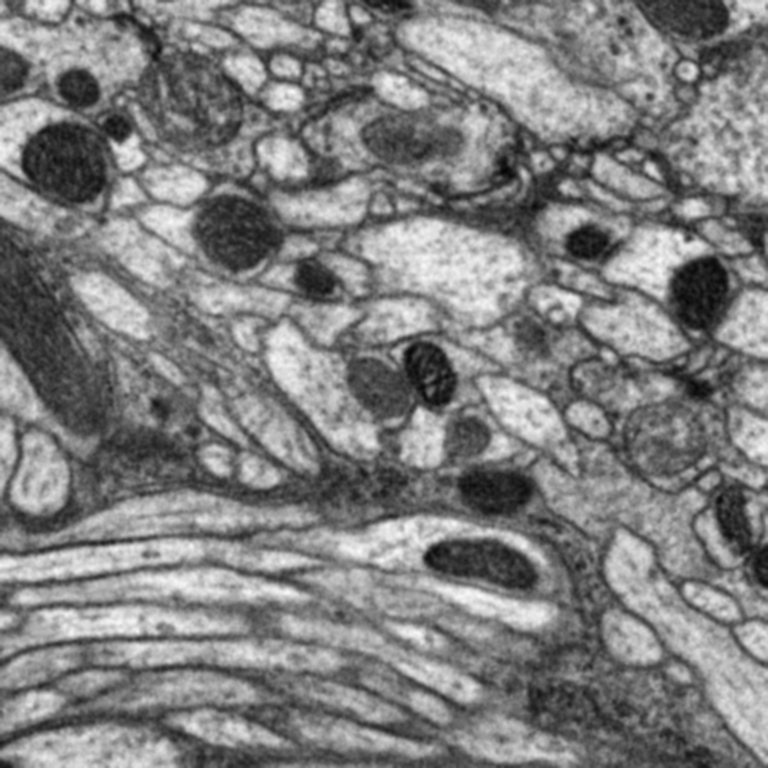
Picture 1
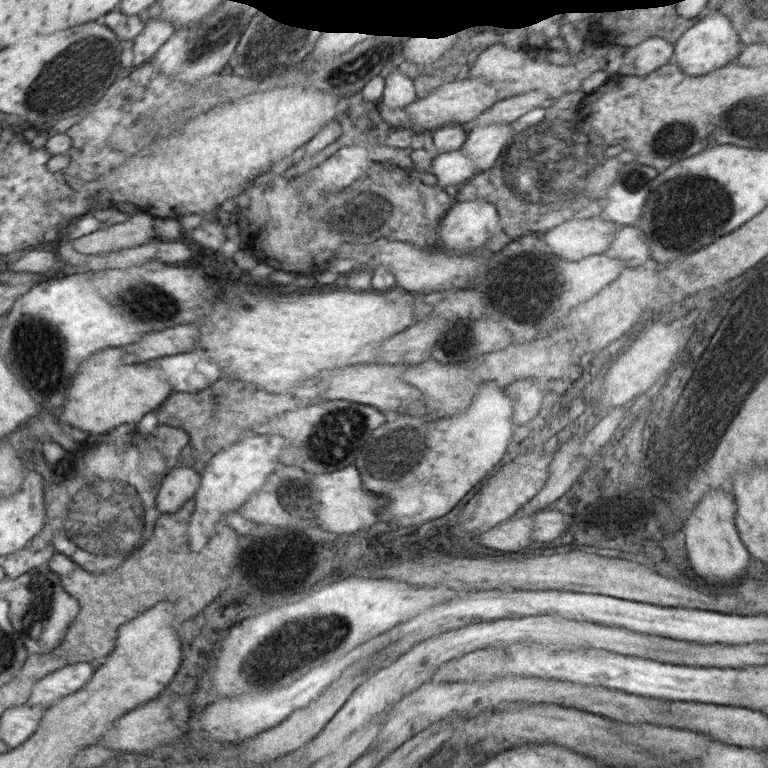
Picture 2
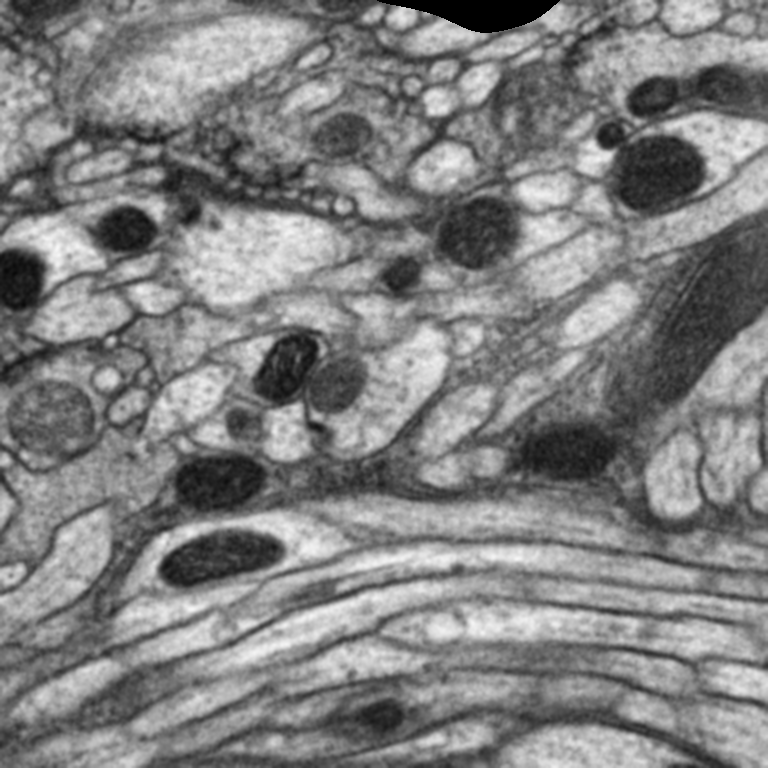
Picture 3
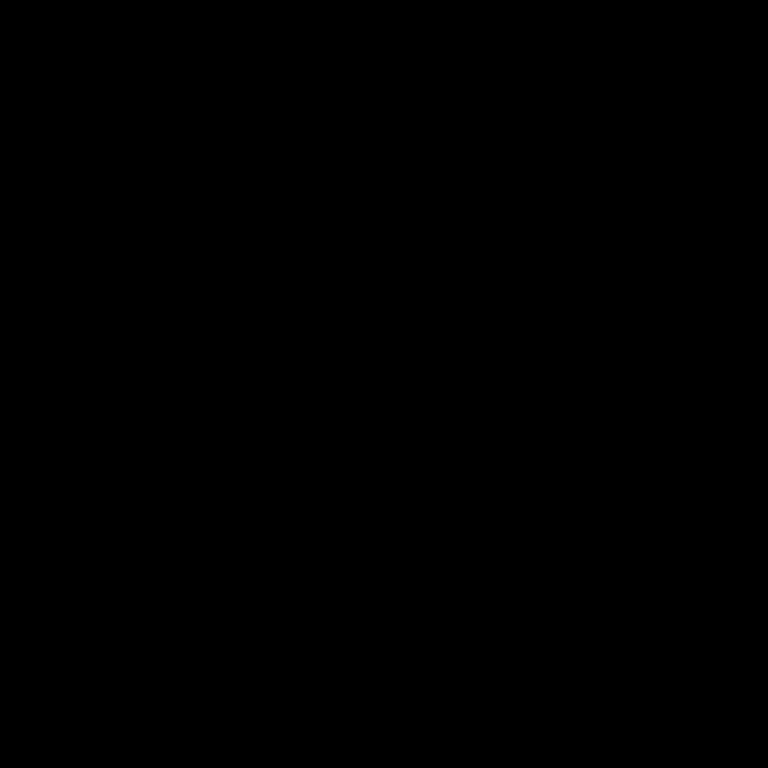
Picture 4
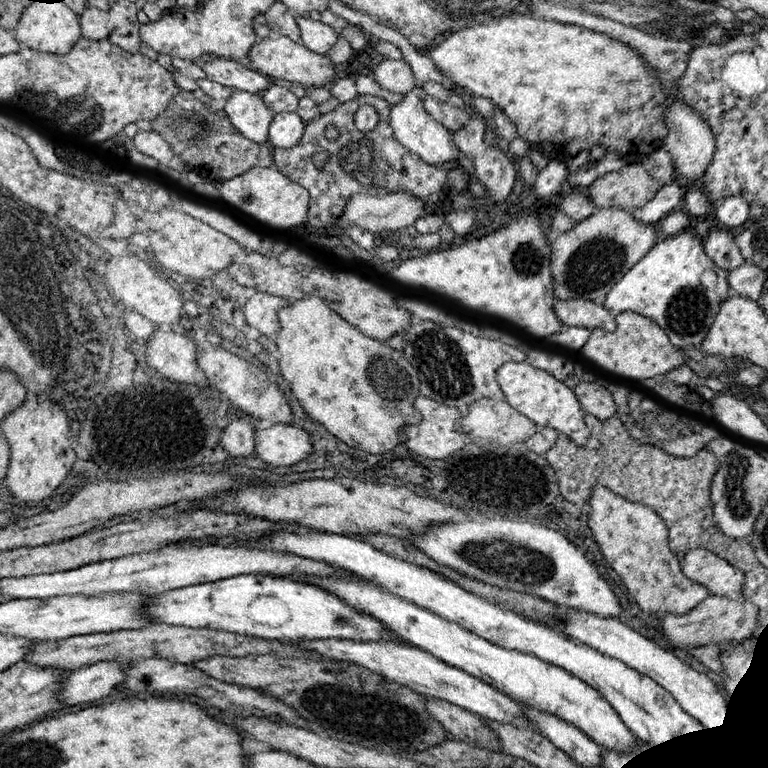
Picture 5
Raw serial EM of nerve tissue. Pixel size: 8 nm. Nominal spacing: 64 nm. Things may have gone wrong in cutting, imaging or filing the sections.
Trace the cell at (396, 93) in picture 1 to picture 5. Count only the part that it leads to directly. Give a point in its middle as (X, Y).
(410, 122)

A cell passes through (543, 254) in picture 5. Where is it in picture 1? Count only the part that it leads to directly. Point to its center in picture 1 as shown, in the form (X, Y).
(479, 277)

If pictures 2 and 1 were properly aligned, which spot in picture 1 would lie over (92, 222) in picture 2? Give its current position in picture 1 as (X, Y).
(646, 163)

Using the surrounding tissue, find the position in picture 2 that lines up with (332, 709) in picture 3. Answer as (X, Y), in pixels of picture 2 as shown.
(400, 767)

